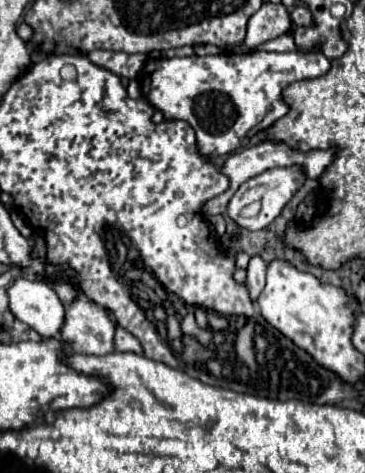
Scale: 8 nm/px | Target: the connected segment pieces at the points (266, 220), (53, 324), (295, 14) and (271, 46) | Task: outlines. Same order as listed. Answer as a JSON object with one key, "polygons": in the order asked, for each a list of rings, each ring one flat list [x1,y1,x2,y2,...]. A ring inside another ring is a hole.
{"polygons":[[[298,164,286,166,286,168,270,168,270,170,254,176,252,180,244,182,244,184,238,188,238,192,234,194,234,198,232,198,230,204,228,204,228,216,230,216,240,228,246,228,246,230,262,230,262,228,270,226,276,216,280,216,282,208,292,200,292,196,302,188,304,182,306,182,306,172,304,172,304,168,298,166],[256,200,262,202,260,212,258,212,256,216,242,216,240,212,242,212,246,206,250,206,252,202,256,202]],[[16,278,12,288,6,288,10,298,10,312,34,328,42,338,50,338,60,332,64,322,64,306,58,294,40,280]],[[296,6,290,16,296,26,314,26,314,16,306,6]],[[286,32,274,40,268,40,266,44,260,44,256,50,264,50,264,52,296,52,300,50,294,42,294,34]]]}

